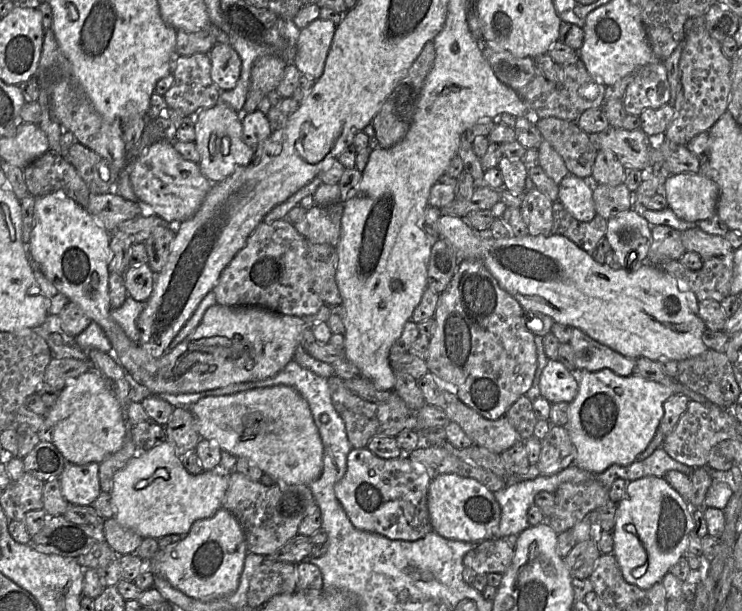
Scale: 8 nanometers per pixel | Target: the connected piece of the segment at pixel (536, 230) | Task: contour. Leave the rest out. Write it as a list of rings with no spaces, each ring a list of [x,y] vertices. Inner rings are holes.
[[[533,187],[525,192],[520,210],[528,234],[532,236],[551,234],[553,225],[552,206],[553,202],[537,188]]]

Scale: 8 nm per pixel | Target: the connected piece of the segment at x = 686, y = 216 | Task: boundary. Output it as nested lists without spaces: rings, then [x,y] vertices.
[[[700,173],[671,174],[663,192],[668,208],[687,222],[710,218],[717,208],[720,189],[711,177]]]

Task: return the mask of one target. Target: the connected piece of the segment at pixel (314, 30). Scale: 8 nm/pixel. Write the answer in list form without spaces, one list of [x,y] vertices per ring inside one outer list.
[[[317,19],[311,22],[304,29],[301,29],[294,47],[294,56],[292,61],[292,64],[297,67],[301,74],[309,75],[315,81],[322,76],[336,28],[337,25],[330,20]]]

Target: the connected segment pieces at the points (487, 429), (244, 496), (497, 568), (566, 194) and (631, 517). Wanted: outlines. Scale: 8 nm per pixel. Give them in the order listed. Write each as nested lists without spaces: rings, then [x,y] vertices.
[[[428,372],[417,380],[418,386],[424,396],[425,402],[433,407],[442,409],[450,421],[457,423],[466,435],[472,440],[473,445],[484,447],[489,451],[501,454],[518,441],[522,441],[518,432],[503,416],[496,420],[489,420],[465,405],[455,394],[454,390],[444,384],[441,380]]]
[[[237,471],[227,474],[228,489],[222,507],[231,512],[239,522],[250,553],[268,556],[279,550],[298,534],[302,520],[316,508],[317,503],[308,485],[276,482],[272,486],[265,486]]]
[[[494,538],[477,543],[464,558],[463,564],[477,574],[504,573],[510,566],[514,547],[503,538]]]
[[[569,173],[559,184],[558,201],[575,219],[588,222],[597,214],[593,190],[594,184],[589,179]]]
[[[646,476],[628,482],[624,497],[617,503],[613,533],[613,555],[621,569],[624,579],[641,589],[649,589],[661,582],[669,569],[686,554],[688,540],[694,528],[690,506],[682,496],[671,487],[664,477]]]

